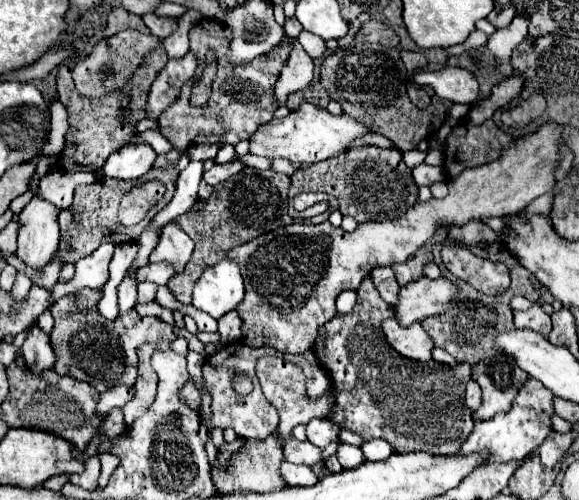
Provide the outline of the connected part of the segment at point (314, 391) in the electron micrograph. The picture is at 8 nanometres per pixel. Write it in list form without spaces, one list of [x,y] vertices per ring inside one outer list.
[[[282,354],[282,356],[284,356],[286,360],[298,364],[298,366],[304,370],[304,374],[306,374],[306,390],[308,390],[308,396],[310,396],[310,398],[318,398],[320,394],[324,394],[324,392],[330,390],[332,382],[330,382],[328,374],[326,374],[320,366],[308,366],[308,362],[304,360],[302,354],[298,354],[298,356]]]

